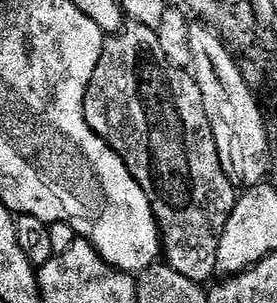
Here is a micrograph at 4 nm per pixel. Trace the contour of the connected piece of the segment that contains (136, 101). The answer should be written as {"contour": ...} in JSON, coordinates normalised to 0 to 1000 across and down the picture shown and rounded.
{"contour":[[[458,69],[426,112],[386,122],[368,149],[361,211],[347,211],[347,238],[332,238],[332,264],[318,277],[318,304],[303,330],[303,383],[310,403],[354,439],[397,485],[437,515],[469,578],[498,597],[513,630],[534,647],[556,719],[570,733],[570,769],[585,779],[596,875],[617,878],[650,911],[679,911],[679,924],[744,937],[758,914],[776,914],[787,861],[780,832],[794,818],[794,779],[809,766],[809,739],[823,739],[823,713],[838,713],[838,686],[852,663],[852,617],[823,594],[809,554],[794,541],[794,515],[780,488],[780,449],[765,449],[765,409],[751,409],[751,370],[736,370],[736,317],[708,277],[686,231],[653,231],[603,205],[578,158],[567,99],[542,99],[502,73]]]}

